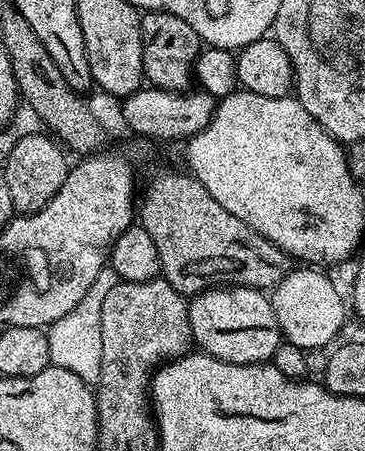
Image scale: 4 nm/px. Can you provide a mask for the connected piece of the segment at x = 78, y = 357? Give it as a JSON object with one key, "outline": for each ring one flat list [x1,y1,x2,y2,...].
{"outline":[[103,267,93,277,90,278,91,286,89,281,82,290,84,293,80,295,79,302,71,305,69,315,61,315,61,319,45,329,49,339,51,364,65,367,65,371,73,371,73,375,88,383,98,382,101,375,101,306,105,304,105,295,109,295,109,291,113,291,113,287,120,282,119,277,109,267]]}

